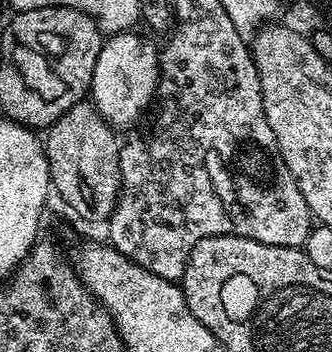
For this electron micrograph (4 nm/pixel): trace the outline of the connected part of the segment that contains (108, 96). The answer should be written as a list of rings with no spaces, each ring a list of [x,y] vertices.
[[[136,32],[110,35],[104,41],[93,68],[89,98],[112,128],[131,126],[143,109],[152,105],[159,89],[159,50]]]

